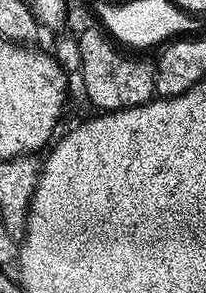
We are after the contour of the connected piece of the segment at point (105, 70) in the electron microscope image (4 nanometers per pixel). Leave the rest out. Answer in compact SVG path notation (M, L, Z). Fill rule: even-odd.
M101 27L85 29L81 37L76 38L79 47L81 68L81 85L85 88L85 97L94 105L97 111L112 111L142 105L154 100L155 69L152 64L140 61L137 57L128 57L124 48L115 44L113 37ZM125 53L127 54L125 54Z

